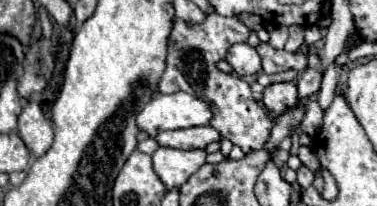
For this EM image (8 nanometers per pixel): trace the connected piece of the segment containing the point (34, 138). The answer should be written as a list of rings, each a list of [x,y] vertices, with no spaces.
[[[28,101],[18,117],[18,135],[34,157],[44,155],[52,145],[52,123],[44,117],[36,101]]]

